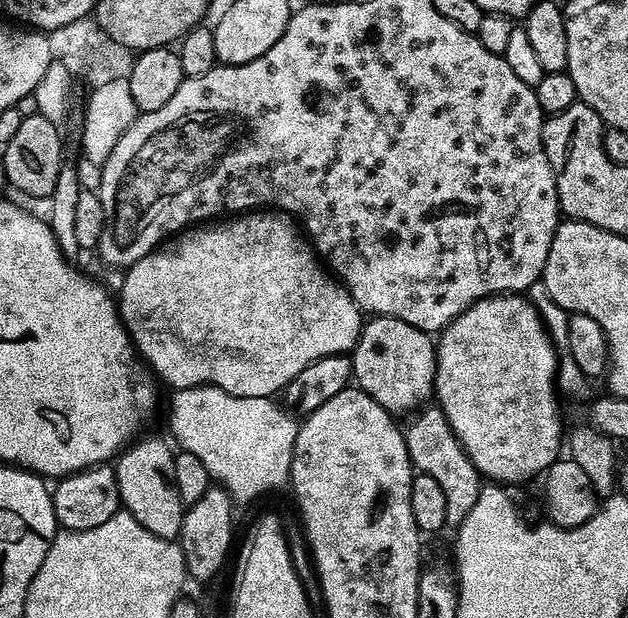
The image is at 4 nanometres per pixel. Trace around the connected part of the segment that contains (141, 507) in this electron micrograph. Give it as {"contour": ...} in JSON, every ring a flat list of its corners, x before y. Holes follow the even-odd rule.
{"contour":[[159,439,132,442,114,464,119,502,149,533,174,540,181,529,185,504,175,484,175,456],[124,454,124,455,123,455],[123,455,123,456,122,456]]}

